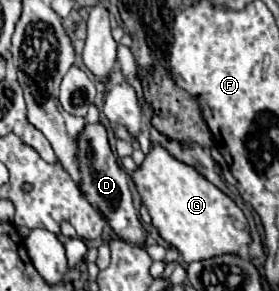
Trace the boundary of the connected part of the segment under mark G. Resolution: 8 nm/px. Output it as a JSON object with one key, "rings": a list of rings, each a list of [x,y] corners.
{"rings":[[[153,146],[141,168],[135,170],[131,178],[153,218],[153,226],[165,242],[179,250],[183,264],[223,254],[239,254],[241,246],[251,244],[249,222],[241,208],[199,172],[195,172],[195,168],[175,160],[165,148]]]}

